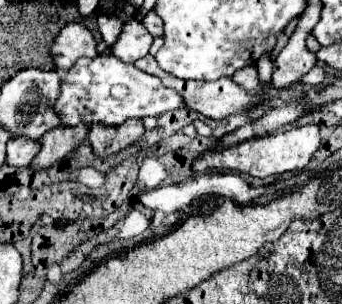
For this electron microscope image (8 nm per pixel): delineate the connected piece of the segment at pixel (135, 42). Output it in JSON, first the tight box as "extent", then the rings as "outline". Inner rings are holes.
{"extent":[112,19,154,63],"outline":[[[128,19],[124,23],[120,39],[112,47],[112,55],[116,55],[124,63],[134,63],[134,61],[142,59],[144,55],[148,55],[152,41],[154,41],[154,37],[142,27],[140,21]]]}

